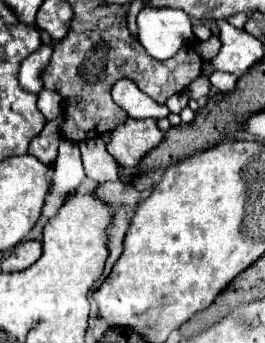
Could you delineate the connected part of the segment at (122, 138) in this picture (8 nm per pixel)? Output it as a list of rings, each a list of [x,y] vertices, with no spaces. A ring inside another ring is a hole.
[[[126,119],[120,127],[116,127],[110,133],[110,141],[108,141],[108,153],[122,165],[122,167],[136,167],[142,157],[154,149],[160,141],[162,141],[164,133],[162,129],[156,125],[156,119]]]

